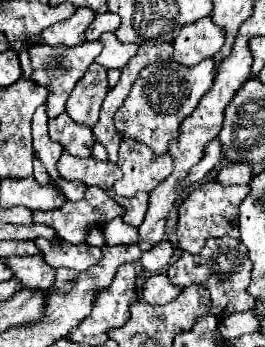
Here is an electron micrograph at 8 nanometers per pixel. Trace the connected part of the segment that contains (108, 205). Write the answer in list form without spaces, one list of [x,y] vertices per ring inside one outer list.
[[[90,186],[82,200],[66,202],[52,212],[34,212],[32,220],[48,224],[60,240],[80,244],[86,238],[86,224],[102,226],[114,216],[122,216],[124,208],[118,206],[102,188]]]

